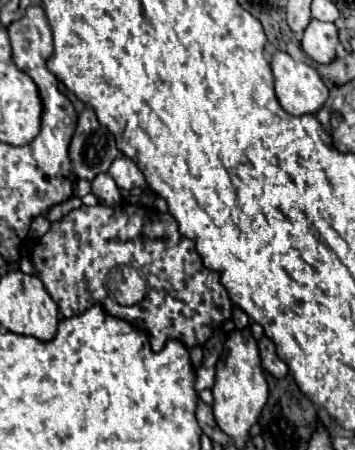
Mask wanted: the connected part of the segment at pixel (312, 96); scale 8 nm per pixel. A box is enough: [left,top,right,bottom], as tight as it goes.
[271,51,329,115]

